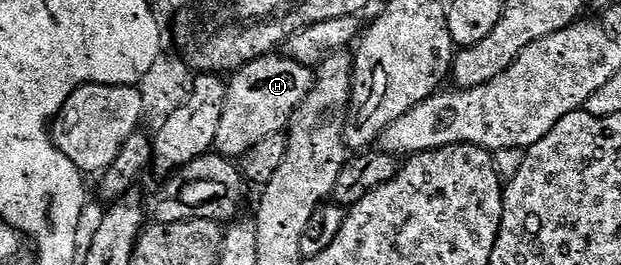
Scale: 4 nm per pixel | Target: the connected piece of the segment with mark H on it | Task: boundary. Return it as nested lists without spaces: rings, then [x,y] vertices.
[[[285,54],[261,56],[233,73],[228,80],[224,118],[220,118],[220,130],[216,130],[217,155],[241,158],[256,142],[268,138],[268,134],[285,133],[294,111],[310,93],[315,75],[314,68],[305,68]]]

